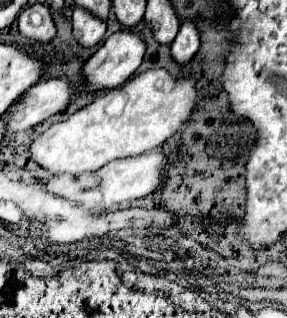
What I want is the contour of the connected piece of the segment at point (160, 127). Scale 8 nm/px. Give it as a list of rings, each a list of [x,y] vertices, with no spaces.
[[[164,68],[146,70],[138,78],[132,78],[128,82],[124,82],[122,86],[110,90],[108,94],[94,98],[92,104],[74,112],[68,120],[52,124],[44,134],[34,138],[34,142],[30,146],[30,158],[40,168],[48,170],[54,176],[60,176],[60,174],[80,176],[84,172],[96,172],[112,160],[122,160],[122,158],[130,158],[130,156],[150,152],[156,146],[164,144],[188,120],[190,110],[194,110],[194,104],[198,98],[194,84],[196,84],[194,80],[172,78]]]

